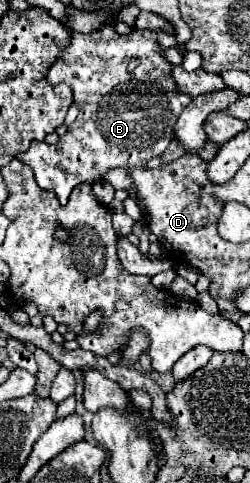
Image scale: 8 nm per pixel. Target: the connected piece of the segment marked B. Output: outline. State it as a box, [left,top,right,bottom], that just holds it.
[19,25,191,205]

